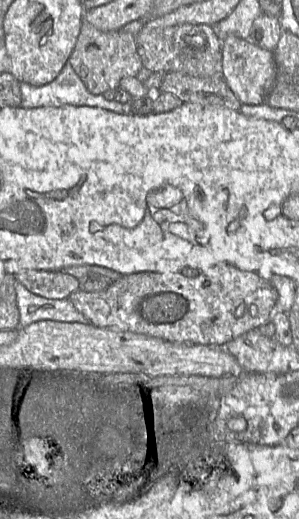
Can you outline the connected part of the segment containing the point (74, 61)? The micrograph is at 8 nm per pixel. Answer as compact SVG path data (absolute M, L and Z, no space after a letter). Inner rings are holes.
M83 19L81 31L68 62L81 78L86 88L93 94L104 95L119 86L120 81L128 76L137 77L143 67L138 54L135 36L124 28L103 32Z

